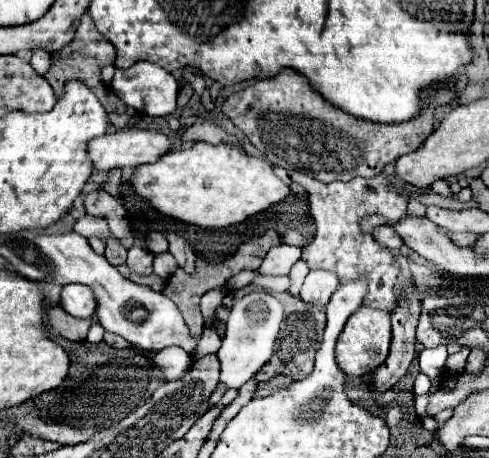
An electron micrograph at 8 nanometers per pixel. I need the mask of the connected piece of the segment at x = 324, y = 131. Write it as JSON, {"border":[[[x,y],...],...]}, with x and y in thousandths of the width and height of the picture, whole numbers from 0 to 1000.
{"border":[[[581,148],[564,166],[528,175],[466,210],[454,245],[560,362],[609,371],[658,397],[683,397],[728,384],[761,389],[822,336],[851,328],[883,288],[888,236],[916,227],[924,214],[928,201],[896,197],[875,240],[855,258],[826,271],[765,271],[675,231],[675,223],[634,197],[622,166]]]}

